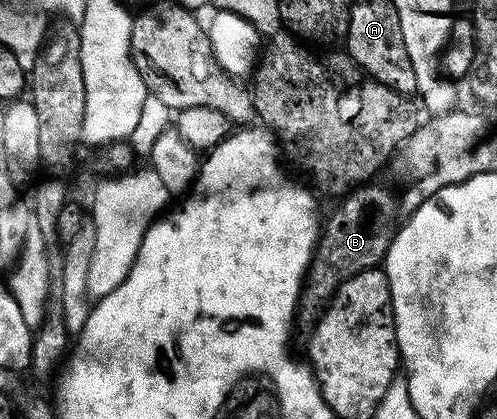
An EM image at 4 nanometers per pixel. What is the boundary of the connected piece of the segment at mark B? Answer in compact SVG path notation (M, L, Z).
M379 181L356 187L342 196L338 203L339 208L328 219L326 216L315 254L311 256L311 264L303 274L299 302L293 318L296 332L314 331L325 305L335 296L340 283L344 279L352 279L362 271L376 270L386 260L389 245L395 238L397 222L395 223L394 207L395 203L397 207L397 195L389 188L382 187Z

